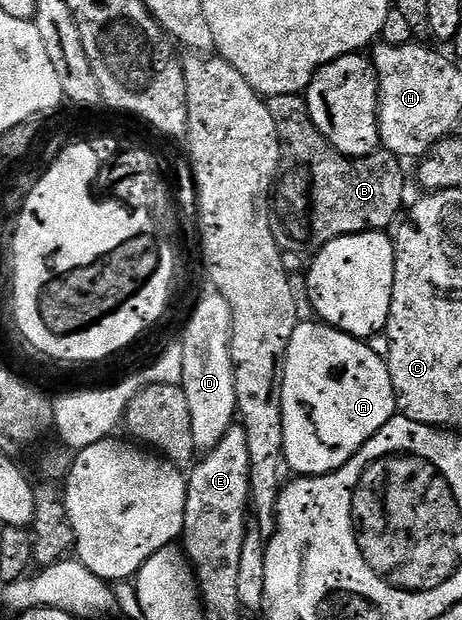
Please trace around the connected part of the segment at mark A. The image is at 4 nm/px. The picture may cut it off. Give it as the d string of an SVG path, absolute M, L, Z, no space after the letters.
M301 322L296 325L294 338L290 338L290 350L286 350L286 366L282 378L282 438L284 462L293 468L297 477L325 476L350 462L358 450L390 418L397 415L396 391L390 378L387 359L380 356L365 341L355 340L329 324Z

